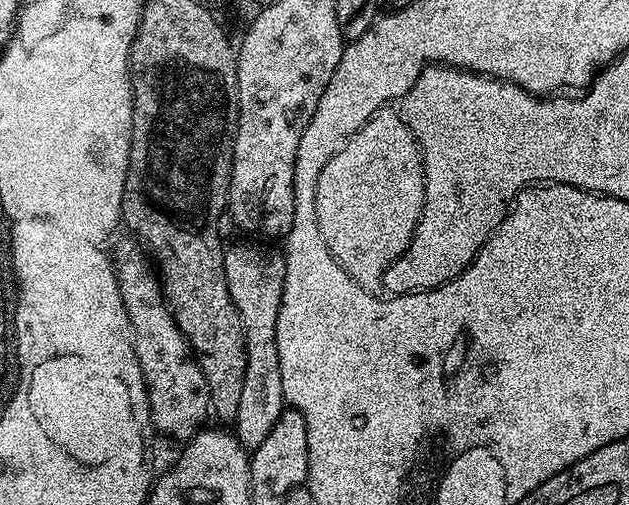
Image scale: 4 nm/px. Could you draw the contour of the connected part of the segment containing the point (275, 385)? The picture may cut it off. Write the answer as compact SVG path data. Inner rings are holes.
M259 241L251 242L255 243L230 244L224 250L223 260L226 284L241 317L246 345L245 374L233 420L233 434L245 451L254 453L286 406L276 343L277 313L280 312L285 267L283 254L278 248L261 245Z

